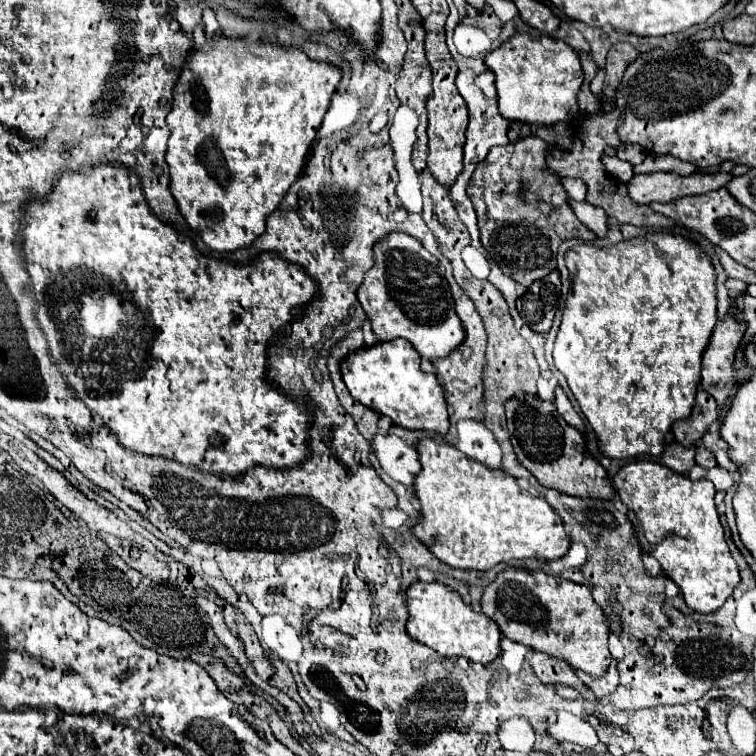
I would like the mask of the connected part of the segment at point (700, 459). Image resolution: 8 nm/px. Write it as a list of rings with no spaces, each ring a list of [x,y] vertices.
[[[698,445],[696,447],[696,463],[706,467],[706,469],[710,469],[710,467],[716,465],[716,459],[714,459],[714,455],[704,445]]]

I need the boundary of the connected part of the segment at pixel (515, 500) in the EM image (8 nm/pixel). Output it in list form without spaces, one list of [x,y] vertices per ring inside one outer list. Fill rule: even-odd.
[[[424,439],[418,443],[422,471],[414,481],[416,497],[422,503],[422,521],[414,527],[414,535],[430,547],[430,551],[450,567],[458,569],[476,569],[488,571],[500,561],[510,559],[560,559],[568,547],[570,537],[564,531],[560,515],[540,497],[534,497],[530,491],[522,489],[516,477],[506,475],[504,471],[492,471],[448,443],[436,443],[434,439]]]

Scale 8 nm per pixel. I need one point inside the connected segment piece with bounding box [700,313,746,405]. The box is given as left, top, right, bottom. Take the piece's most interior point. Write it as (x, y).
(718, 360)

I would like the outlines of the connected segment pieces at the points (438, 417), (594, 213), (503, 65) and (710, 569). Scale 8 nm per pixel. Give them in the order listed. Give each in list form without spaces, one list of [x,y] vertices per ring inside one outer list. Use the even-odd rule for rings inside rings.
[[[404,339],[378,343],[350,353],[342,363],[342,379],[356,401],[390,417],[398,427],[428,429],[440,435],[446,435],[450,429],[444,391],[440,389],[436,375],[422,371],[420,355]]]
[[[568,199],[568,205],[572,207],[572,211],[576,213],[576,217],[590,229],[594,231],[598,237],[606,237],[606,213],[604,209],[588,203],[588,201],[574,201],[574,199]]]
[[[516,33],[498,49],[488,53],[484,63],[496,75],[498,107],[506,119],[530,125],[554,125],[562,119],[580,117],[576,93],[582,85],[584,73],[578,53],[562,39],[548,35],[528,37],[528,33]]]
[[[636,461],[624,465],[612,479],[616,493],[620,495],[622,503],[630,509],[628,517],[638,527],[640,545],[660,561],[664,573],[676,581],[680,587],[688,607],[696,613],[712,613],[724,605],[724,601],[732,595],[734,587],[740,583],[738,565],[730,555],[728,543],[724,539],[724,529],[720,525],[716,505],[714,505],[714,485],[706,479],[692,481],[684,475],[672,473],[668,467],[662,467],[652,461]]]

